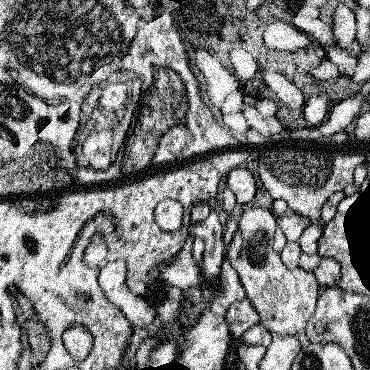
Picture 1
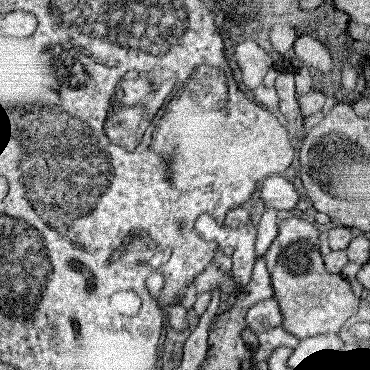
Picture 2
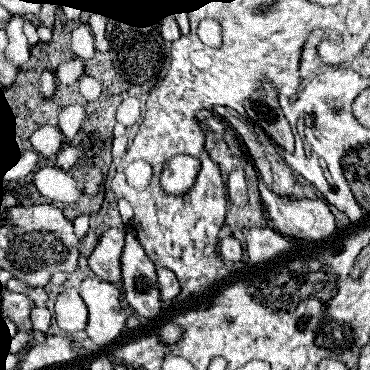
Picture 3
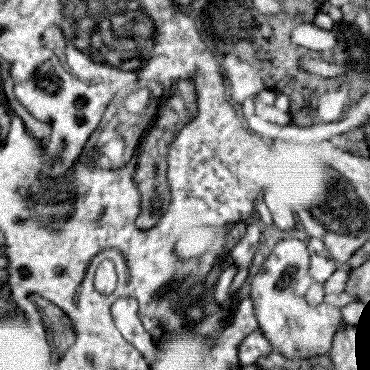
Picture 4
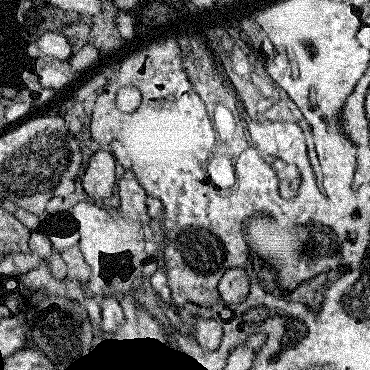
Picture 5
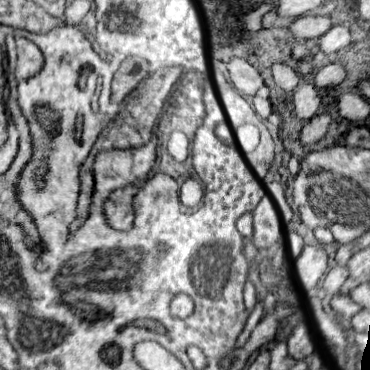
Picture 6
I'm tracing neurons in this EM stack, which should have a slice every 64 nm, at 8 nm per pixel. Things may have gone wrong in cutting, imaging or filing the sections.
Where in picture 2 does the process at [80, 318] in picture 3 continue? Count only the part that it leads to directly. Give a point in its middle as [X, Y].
[340, 237]

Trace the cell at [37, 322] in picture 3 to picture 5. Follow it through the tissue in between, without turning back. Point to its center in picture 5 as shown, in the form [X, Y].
[38, 244]

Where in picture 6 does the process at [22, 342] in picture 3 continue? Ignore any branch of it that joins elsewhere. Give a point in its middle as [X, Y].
[341, 306]

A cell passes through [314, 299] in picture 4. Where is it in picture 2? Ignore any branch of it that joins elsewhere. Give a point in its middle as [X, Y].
[336, 260]

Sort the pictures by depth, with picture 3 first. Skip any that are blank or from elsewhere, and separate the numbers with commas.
3, 6, 5, 4, 1, 2

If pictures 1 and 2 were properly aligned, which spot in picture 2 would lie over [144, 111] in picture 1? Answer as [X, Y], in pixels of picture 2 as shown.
[175, 99]

